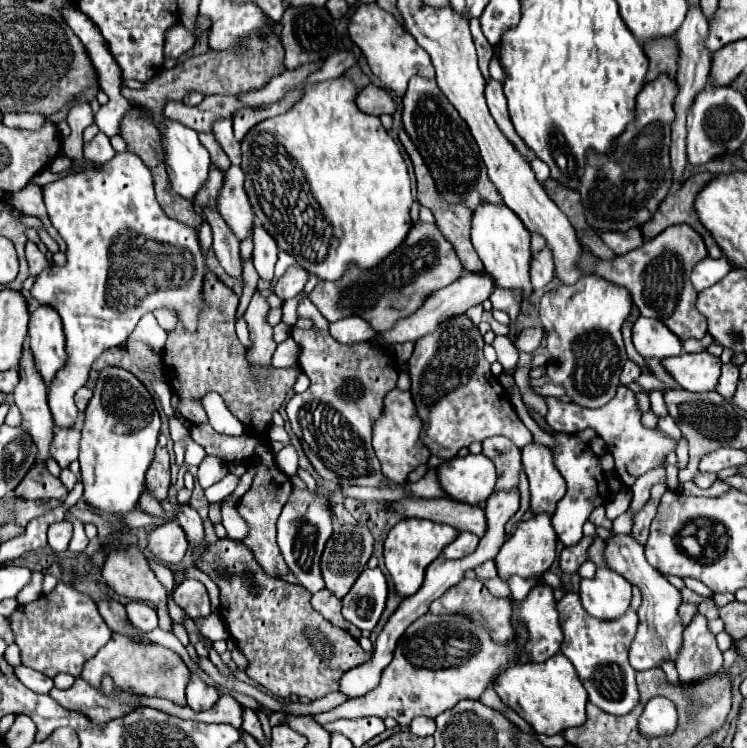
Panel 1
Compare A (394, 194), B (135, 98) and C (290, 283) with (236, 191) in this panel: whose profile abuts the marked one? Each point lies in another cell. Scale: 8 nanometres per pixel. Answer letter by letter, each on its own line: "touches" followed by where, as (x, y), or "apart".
A: touches (246, 194)
B: apart
C: apart

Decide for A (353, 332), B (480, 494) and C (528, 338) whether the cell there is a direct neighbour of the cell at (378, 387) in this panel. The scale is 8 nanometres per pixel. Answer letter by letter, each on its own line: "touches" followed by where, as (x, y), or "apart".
A: touches (346, 344)
B: touches (439, 484)
C: apart

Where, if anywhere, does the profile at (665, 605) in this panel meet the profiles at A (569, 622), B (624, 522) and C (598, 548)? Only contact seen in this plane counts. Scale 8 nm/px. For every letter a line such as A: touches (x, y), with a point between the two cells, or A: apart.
A: touches (631, 642)
B: touches (621, 533)
C: touches (604, 556)

